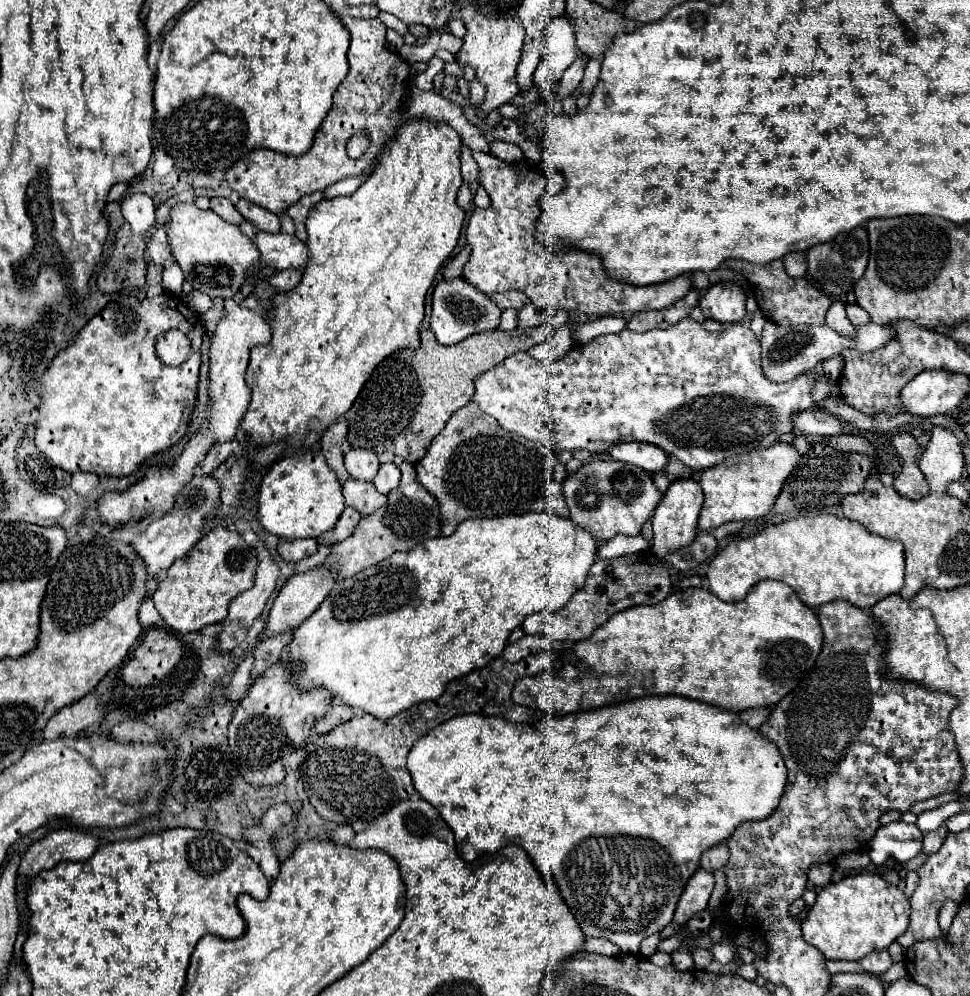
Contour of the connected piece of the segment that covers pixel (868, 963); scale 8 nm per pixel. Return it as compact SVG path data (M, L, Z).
M878 950L878 952L870 952L868 956L864 956L860 960L860 966L870 972L870 974L882 974L892 966L892 958L888 954L888 950Z

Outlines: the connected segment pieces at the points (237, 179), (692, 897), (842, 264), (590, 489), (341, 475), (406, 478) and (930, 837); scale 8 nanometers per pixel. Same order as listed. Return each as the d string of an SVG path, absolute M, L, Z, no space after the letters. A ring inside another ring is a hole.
M340 16L340 22L350 32L348 76L334 92L334 104L314 134L312 148L302 156L286 156L272 150L256 150L238 160L226 174L226 182L240 198L250 200L274 214L286 212L302 196L328 188L330 184L348 178L362 176L372 168L374 158L380 154L392 128L400 124L402 100L410 82L410 64L386 44L386 26L380 20L360 20L352 16ZM356 132L368 132L370 146L362 158L352 160L346 154L346 142Z
M698 870L688 880L688 884L686 884L682 896L680 896L680 902L678 902L676 912L674 912L674 922L678 926L684 926L694 914L706 910L708 898L712 894L712 888L714 888L712 874L708 874L704 870Z
M854 228L839 234L832 242L818 244L806 252L808 276L822 288L824 294L832 298L844 298L854 284L862 278L868 264L868 232L866 228Z
M592 460L584 464L576 474L564 480L564 496L570 508L570 520L592 532L600 542L616 534L638 536L642 524L654 514L662 500L662 492L654 486L650 472L618 460Z
M340 416L322 436L320 440L320 448L322 448L322 454L326 456L330 468L338 474L338 480L340 482L346 482L348 474L346 474L346 468L342 464L342 442L348 434L348 422L344 416Z
M404 462L400 470L402 470L400 486L388 494L388 502L384 504L384 508L378 508L370 516L364 516L352 536L332 546L332 554L326 558L326 566L336 568L338 578L350 578L360 570L366 570L368 566L382 562L394 552L408 552L416 544L440 536L438 500L422 488L412 464Z
M942 824L940 828L936 828L934 832L928 832L928 834L924 834L924 852L928 852L928 854L936 852L936 850L942 846L942 842L944 842L946 834L948 834L948 828L946 828L946 824Z

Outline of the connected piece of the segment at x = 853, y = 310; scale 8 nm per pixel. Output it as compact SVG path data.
M848 304L848 320L850 320L852 324L858 324L858 326L870 322L868 314L866 314L858 304Z

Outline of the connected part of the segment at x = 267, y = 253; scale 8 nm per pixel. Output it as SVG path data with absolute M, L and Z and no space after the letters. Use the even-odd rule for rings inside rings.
M260 232L256 234L254 242L260 248L262 264L272 266L276 270L288 270L288 268L304 270L310 260L308 246L300 242L296 236L290 236L286 232L278 234Z

